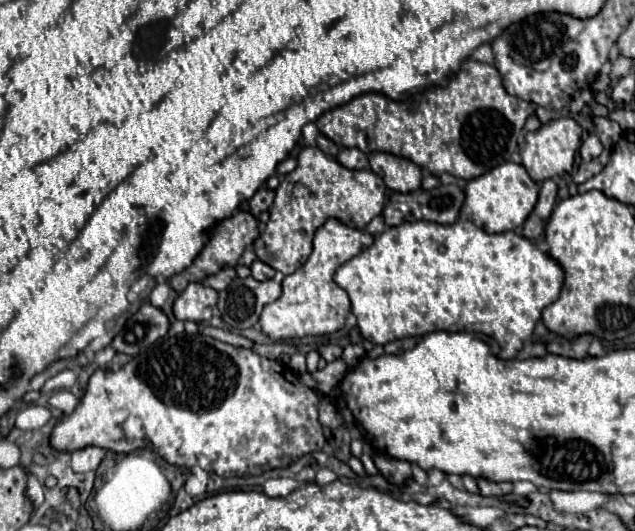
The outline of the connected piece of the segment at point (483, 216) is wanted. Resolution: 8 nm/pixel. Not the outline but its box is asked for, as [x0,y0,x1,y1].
[462,161,538,233]

